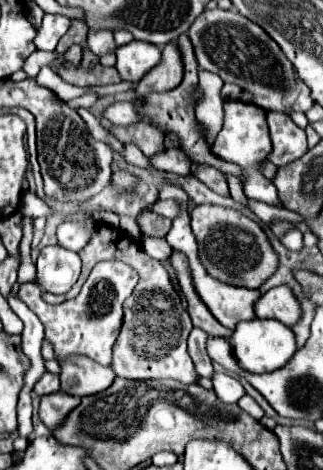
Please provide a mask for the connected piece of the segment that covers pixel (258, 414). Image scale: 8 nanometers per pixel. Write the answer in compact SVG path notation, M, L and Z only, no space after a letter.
M248 394L246 396L242 396L240 400L238 400L238 406L242 406L242 410L244 412L248 412L252 418L256 418L256 420L260 420L262 416L264 416L264 412L262 412L262 408L254 402L254 398L250 398Z

